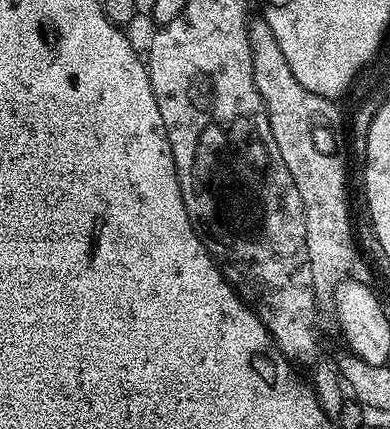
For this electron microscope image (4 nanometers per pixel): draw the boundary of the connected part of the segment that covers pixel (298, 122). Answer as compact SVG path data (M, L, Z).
M265 17L249 19L248 44L252 48L252 80L256 80L256 92L260 92L260 100L264 100L268 124L272 124L272 140L276 140L276 148L280 148L280 160L284 160L284 168L292 172L296 192L300 192L304 204L314 301L319 311L330 312L334 309L334 293L339 283L349 279L358 262L360 264L348 184L346 188L346 166L336 155L318 147L318 133L338 126L338 110L334 107L337 105L329 98L308 92L308 88L296 80Z

